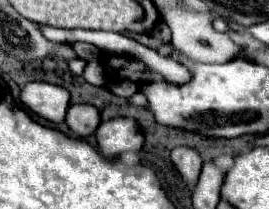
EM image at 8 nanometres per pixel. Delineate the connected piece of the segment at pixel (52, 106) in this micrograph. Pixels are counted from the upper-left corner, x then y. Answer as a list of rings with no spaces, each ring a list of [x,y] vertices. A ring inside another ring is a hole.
[[[30,82],[22,88],[20,100],[34,114],[46,118],[52,124],[60,124],[64,122],[70,94],[62,86],[46,82]]]

